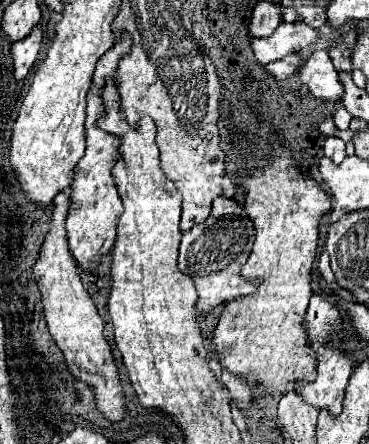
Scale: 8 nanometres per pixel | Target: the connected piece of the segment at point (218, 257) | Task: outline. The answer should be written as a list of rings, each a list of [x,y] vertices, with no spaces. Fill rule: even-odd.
[[[209,216],[205,224],[183,234],[179,250],[179,270],[191,276],[191,280],[195,282],[199,294],[197,314],[207,314],[221,302],[235,300],[257,290],[257,286],[261,284],[259,278],[241,276],[241,266],[249,258],[253,240],[255,240],[255,228],[253,220],[247,216],[237,216],[237,218]]]

